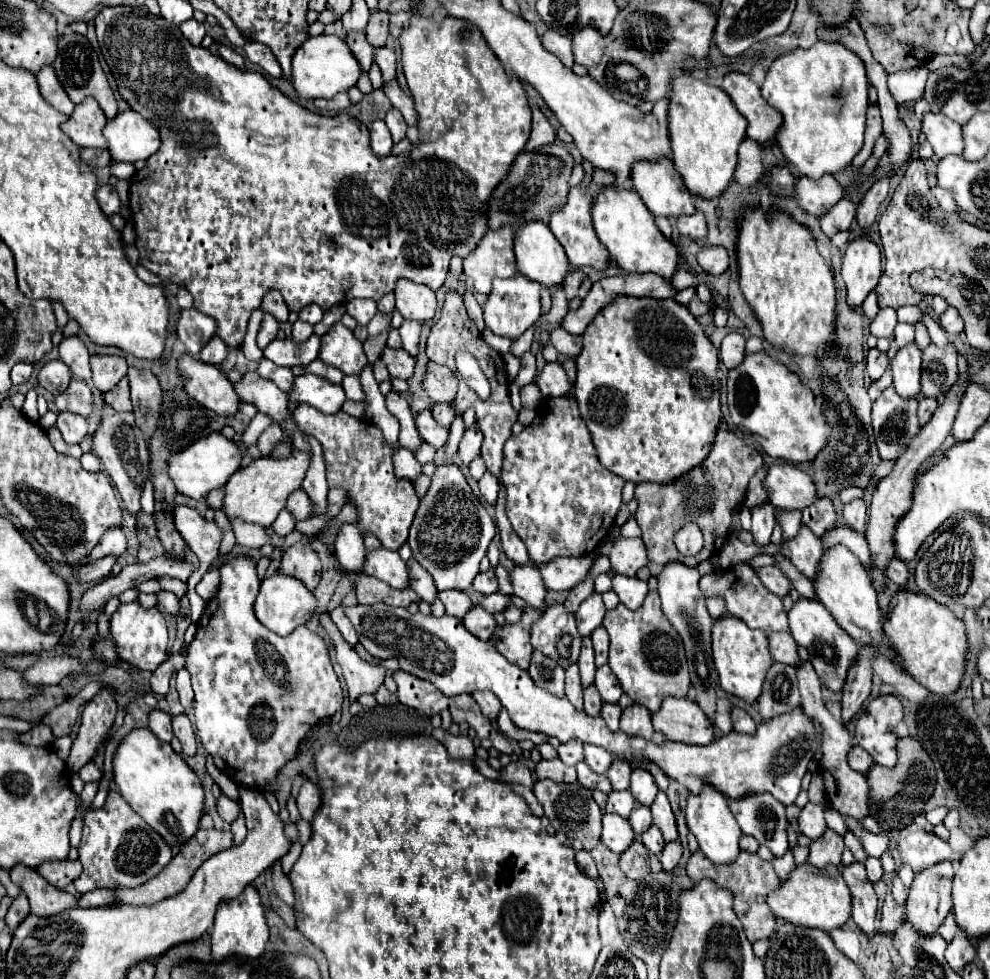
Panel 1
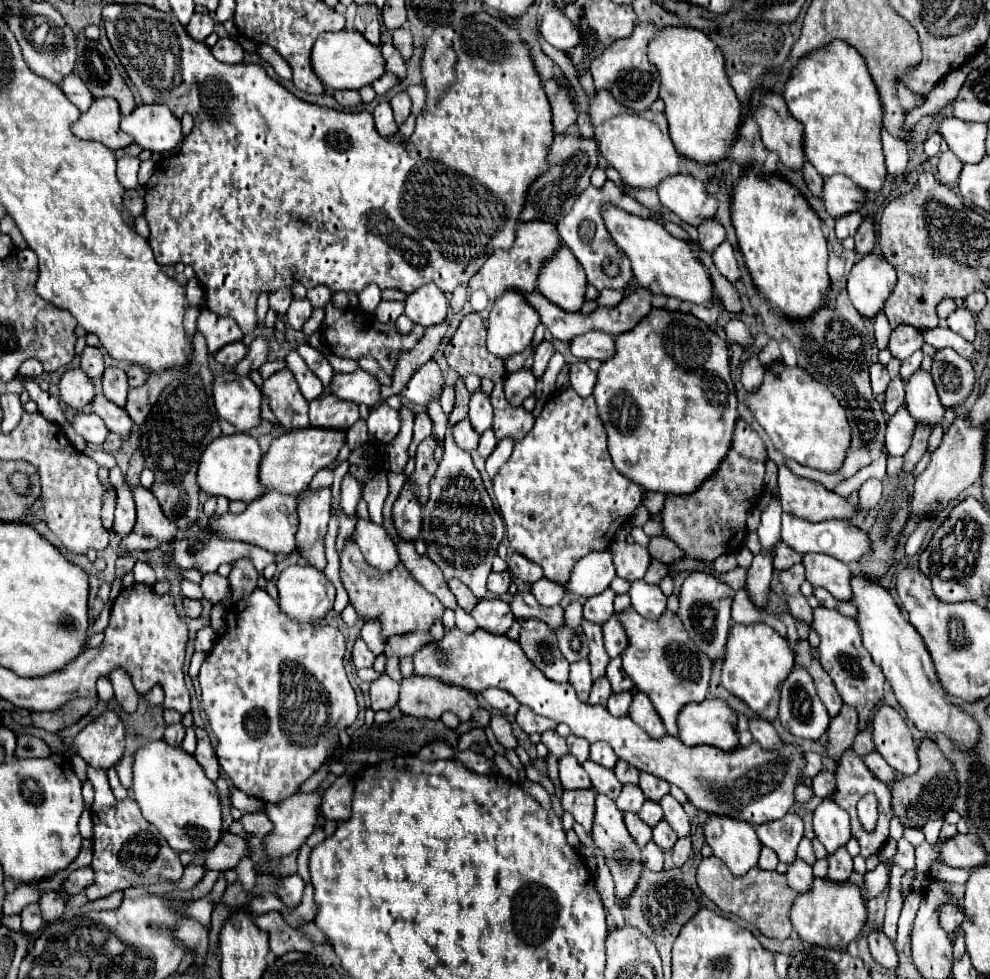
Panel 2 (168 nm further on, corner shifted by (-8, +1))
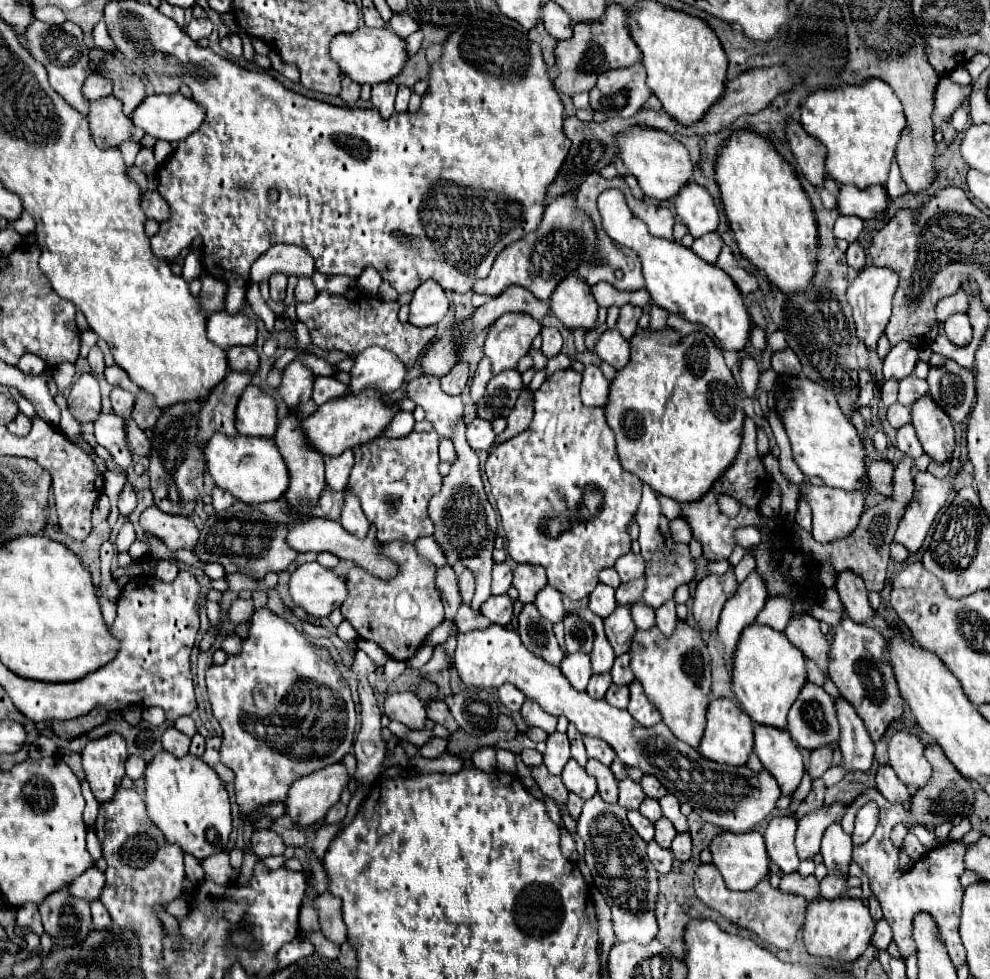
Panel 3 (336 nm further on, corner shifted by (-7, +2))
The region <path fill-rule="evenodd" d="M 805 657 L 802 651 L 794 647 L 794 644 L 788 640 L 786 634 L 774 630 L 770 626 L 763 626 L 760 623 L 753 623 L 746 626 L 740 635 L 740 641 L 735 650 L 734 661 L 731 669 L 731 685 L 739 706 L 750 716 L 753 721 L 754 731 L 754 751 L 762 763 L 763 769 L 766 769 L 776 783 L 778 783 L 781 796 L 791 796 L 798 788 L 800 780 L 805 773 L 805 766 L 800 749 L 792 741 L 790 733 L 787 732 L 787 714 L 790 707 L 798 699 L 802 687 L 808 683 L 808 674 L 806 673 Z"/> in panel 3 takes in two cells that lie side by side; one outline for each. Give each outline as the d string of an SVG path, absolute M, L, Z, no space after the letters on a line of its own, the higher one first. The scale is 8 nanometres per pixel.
M753 623L746 626L740 635L740 641L735 650L734 661L731 669L731 685L739 706L750 716L753 723L763 726L770 726L780 730L787 730L787 714L790 707L798 699L802 687L808 683L806 673L805 657L802 651L794 647L788 640L786 634L774 630L770 626L763 626L760 623Z
M753 723L754 751L776 783L781 796L791 796L805 773L800 749L787 730Z

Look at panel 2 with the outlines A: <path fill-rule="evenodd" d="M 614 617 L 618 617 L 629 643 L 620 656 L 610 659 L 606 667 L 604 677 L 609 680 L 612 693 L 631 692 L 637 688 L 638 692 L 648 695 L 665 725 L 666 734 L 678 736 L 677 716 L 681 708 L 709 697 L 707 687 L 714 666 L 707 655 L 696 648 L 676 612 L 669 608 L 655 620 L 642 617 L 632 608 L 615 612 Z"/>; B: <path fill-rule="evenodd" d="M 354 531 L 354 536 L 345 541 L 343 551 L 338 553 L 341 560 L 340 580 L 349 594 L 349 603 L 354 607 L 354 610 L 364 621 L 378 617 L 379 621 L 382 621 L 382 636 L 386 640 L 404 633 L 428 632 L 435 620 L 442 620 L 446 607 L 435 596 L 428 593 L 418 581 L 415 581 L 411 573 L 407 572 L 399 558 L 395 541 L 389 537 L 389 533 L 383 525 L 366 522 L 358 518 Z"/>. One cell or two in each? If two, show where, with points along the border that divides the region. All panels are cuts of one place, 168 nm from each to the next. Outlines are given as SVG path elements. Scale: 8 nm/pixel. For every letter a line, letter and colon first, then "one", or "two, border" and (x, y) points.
A: two, border (620, 655), (621, 668), (630, 678), (634, 687)
B: two, border (354, 536), (353, 538), (363, 558), (372, 567), (382, 572), (389, 572), (401, 564)

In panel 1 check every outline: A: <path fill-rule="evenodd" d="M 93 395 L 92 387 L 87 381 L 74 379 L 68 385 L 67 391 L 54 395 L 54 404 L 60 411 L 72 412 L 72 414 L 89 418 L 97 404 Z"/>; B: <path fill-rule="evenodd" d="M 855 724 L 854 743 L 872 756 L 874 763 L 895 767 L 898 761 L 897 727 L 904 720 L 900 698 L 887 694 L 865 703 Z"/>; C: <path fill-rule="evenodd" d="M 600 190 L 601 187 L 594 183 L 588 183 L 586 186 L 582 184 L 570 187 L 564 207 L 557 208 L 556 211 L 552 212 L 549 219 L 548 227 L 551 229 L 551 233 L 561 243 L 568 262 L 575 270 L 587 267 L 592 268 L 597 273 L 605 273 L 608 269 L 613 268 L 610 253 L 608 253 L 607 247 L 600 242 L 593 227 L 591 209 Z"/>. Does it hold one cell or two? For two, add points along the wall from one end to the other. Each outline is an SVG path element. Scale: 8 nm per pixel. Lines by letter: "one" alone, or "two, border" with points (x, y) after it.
A: one
B: one
C: one

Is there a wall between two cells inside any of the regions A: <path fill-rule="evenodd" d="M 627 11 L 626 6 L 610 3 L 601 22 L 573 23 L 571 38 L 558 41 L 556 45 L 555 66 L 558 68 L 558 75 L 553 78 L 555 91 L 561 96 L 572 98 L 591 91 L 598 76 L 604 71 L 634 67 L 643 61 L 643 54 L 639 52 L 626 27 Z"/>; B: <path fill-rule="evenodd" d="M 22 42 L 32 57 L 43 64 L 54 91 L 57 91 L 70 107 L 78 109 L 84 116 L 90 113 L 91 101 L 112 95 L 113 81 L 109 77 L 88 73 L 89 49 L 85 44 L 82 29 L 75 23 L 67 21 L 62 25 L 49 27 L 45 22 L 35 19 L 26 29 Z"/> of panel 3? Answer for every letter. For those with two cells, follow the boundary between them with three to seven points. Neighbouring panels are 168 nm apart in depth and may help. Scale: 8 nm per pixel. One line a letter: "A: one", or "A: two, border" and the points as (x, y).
A: one
B: two, border (88, 73), (84, 80), (82, 92), (90, 101)

